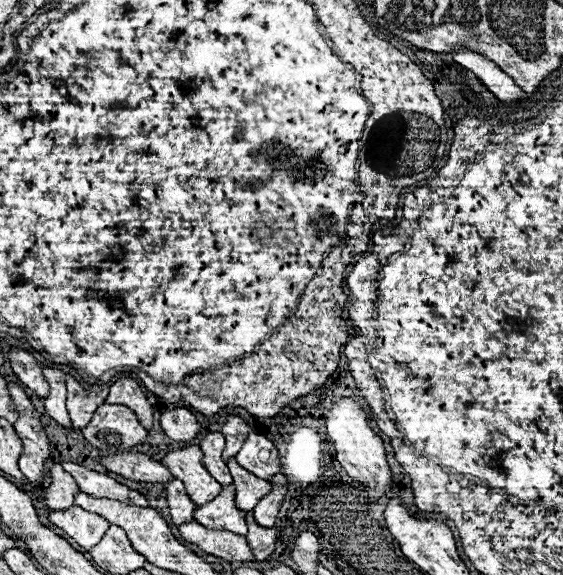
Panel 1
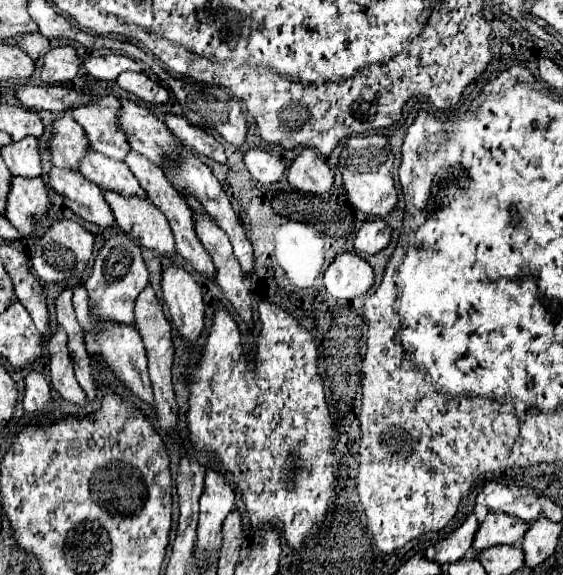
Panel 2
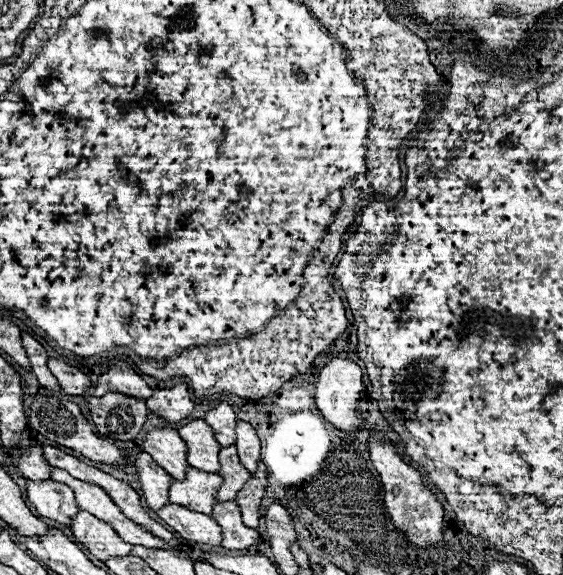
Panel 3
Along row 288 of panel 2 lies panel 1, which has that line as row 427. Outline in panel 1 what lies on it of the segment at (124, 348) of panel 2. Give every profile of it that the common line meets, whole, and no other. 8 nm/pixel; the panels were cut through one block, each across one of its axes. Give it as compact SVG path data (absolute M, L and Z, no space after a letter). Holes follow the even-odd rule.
M72 376L66 378L66 386L68 386L68 400L66 400L66 404L68 404L70 418L72 418L72 428L84 430L88 426L90 418L94 416L94 412L98 410L98 406L104 404L106 390L102 390L102 392L88 392Z

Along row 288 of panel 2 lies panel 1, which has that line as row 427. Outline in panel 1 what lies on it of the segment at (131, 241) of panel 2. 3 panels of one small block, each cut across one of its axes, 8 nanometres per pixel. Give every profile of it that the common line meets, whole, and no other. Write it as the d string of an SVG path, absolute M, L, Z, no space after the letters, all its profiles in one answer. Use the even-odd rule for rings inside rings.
M102 404L82 434L100 452L116 454L144 442L148 432L140 426L130 408Z

